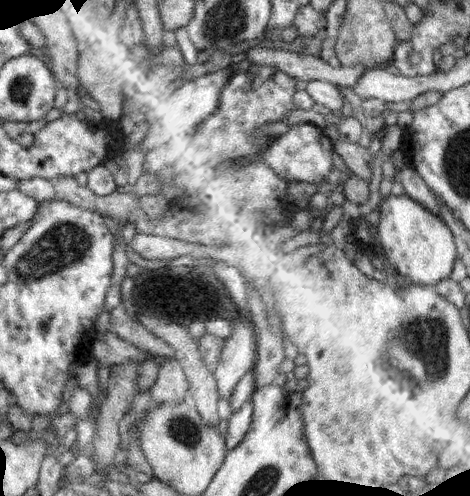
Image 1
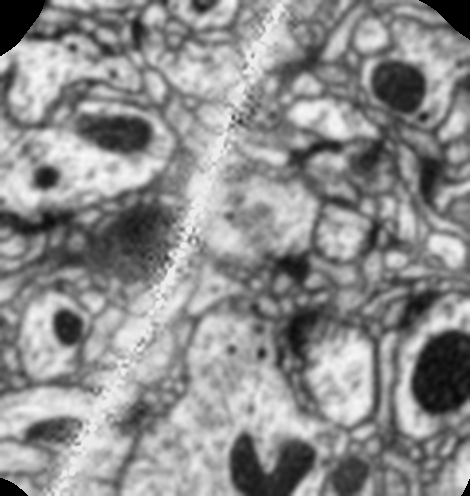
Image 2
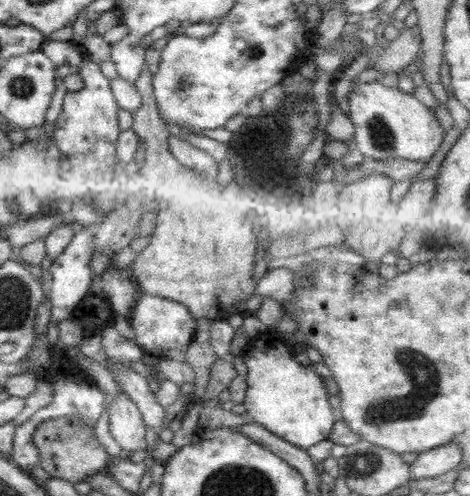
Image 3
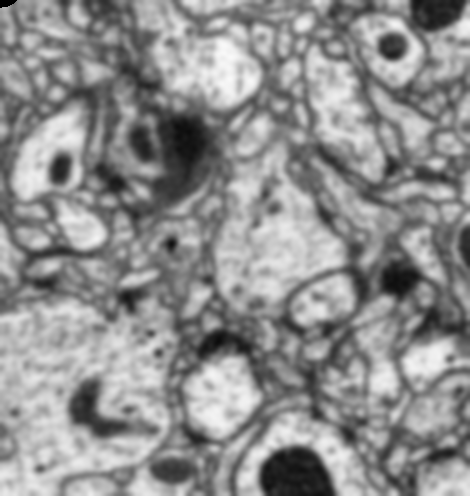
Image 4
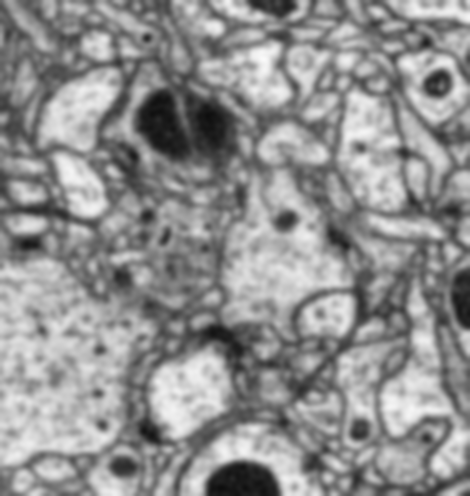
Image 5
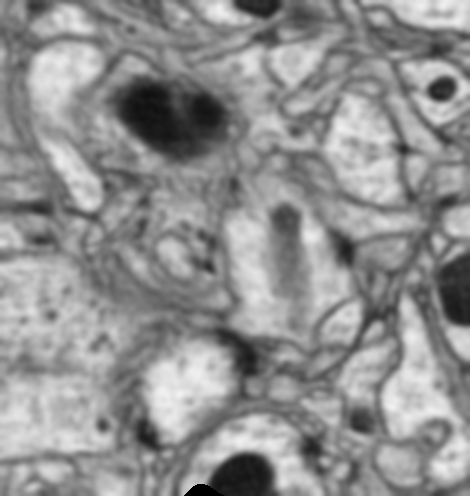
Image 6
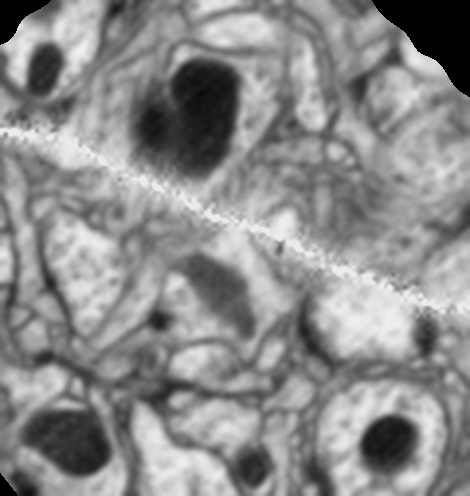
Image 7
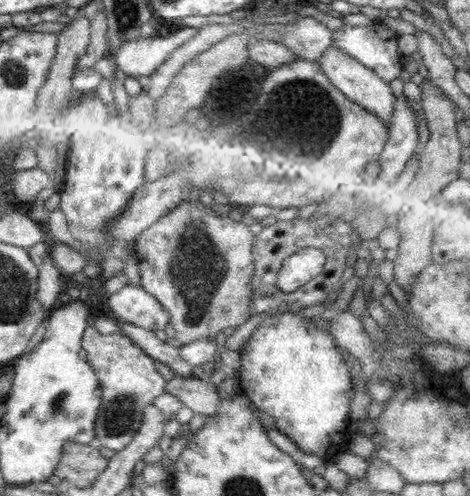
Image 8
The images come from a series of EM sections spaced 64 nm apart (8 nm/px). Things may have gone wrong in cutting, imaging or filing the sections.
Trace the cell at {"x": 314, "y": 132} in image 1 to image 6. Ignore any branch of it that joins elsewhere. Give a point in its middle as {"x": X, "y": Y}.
{"x": 345, "y": 325}

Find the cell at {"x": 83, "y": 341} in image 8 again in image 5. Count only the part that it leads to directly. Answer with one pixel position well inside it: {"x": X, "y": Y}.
{"x": 359, "y": 370}

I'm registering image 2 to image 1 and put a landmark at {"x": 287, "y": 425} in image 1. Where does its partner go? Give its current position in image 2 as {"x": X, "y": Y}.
{"x": 126, "y": 430}

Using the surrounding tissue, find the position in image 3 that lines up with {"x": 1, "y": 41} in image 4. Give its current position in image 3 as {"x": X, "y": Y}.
{"x": 416, "y": 3}

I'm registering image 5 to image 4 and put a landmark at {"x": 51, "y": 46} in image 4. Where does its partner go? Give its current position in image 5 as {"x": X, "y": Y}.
{"x": 90, "y": 18}

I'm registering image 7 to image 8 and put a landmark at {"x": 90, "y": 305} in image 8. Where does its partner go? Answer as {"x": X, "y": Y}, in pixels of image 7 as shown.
{"x": 150, "y": 397}

